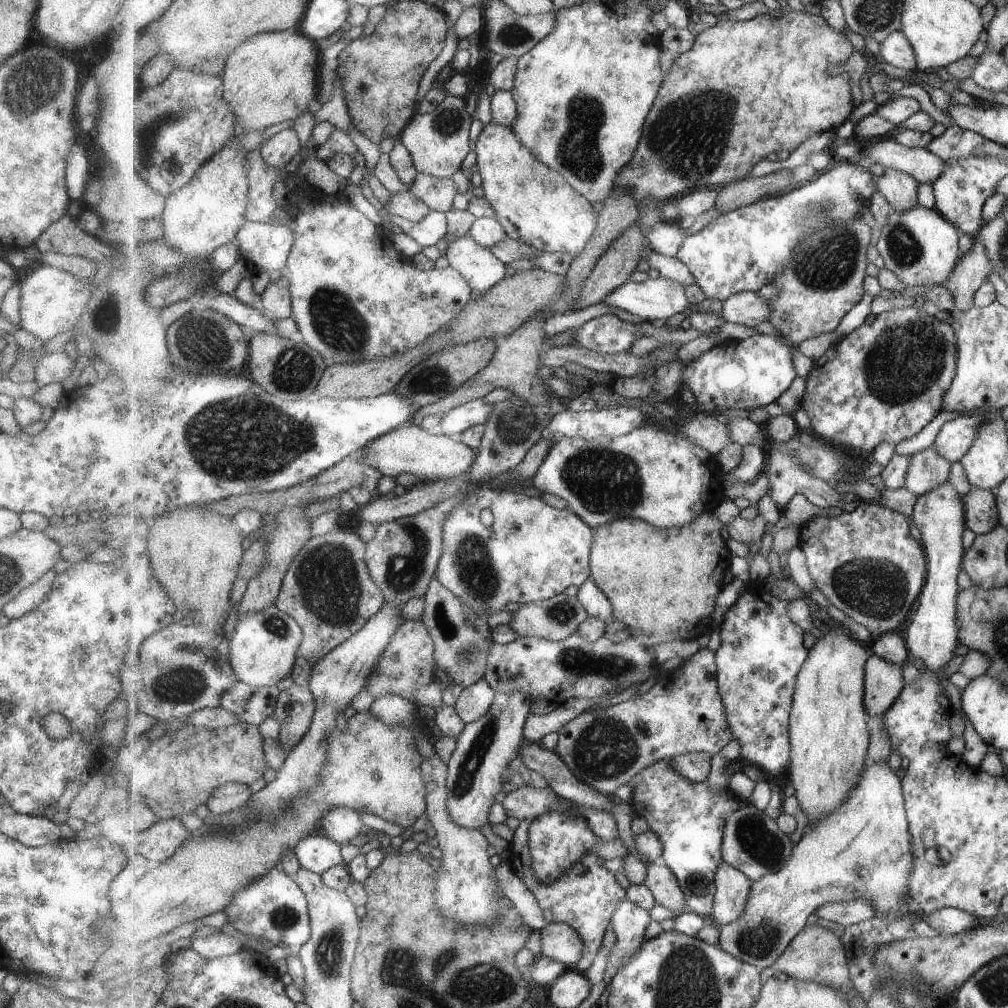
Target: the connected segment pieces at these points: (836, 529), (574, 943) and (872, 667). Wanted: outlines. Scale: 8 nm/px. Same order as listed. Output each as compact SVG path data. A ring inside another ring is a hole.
M862 501L853 512L842 512L836 518L813 517L800 530L799 547L806 556L809 574L816 587L837 609L865 626L874 641L901 628L903 620L909 616L915 600L924 589L928 572L928 557L924 546L920 540L913 538L911 524L904 514L879 503Z
M549 923L540 934L541 950L537 956L552 958L567 969L573 968L583 958L585 941L570 924Z
M875 654L865 665L865 708L869 716L884 715L906 685L900 666Z

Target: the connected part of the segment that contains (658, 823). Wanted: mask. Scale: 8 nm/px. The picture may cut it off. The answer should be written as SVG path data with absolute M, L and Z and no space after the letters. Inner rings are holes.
M661 759L654 765L641 770L628 782L627 785L632 790L631 804L635 815L643 816L649 828L659 835L663 843L662 861L676 874L691 912L710 920L716 898L716 872L724 863L723 846L726 823L732 813L748 803L734 797L728 789L724 793L715 793L711 790L709 782L697 782L685 778L672 767L672 760Z

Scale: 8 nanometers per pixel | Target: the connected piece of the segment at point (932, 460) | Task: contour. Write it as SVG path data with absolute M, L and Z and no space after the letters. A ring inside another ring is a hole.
M932 446L909 456L910 467L906 476L906 487L920 497L934 488L945 485L951 474L952 462L941 456Z

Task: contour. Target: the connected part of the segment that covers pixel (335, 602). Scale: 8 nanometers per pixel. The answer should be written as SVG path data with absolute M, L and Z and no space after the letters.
M337 528L323 536L309 539L284 574L285 578L276 605L282 611L292 615L304 630L304 640L300 644L300 656L292 674L292 680L299 686L309 687L314 668L320 660L327 657L339 645L343 645L355 633L359 633L386 604L383 591L373 580L365 562L366 553L367 542L361 540L351 529Z

